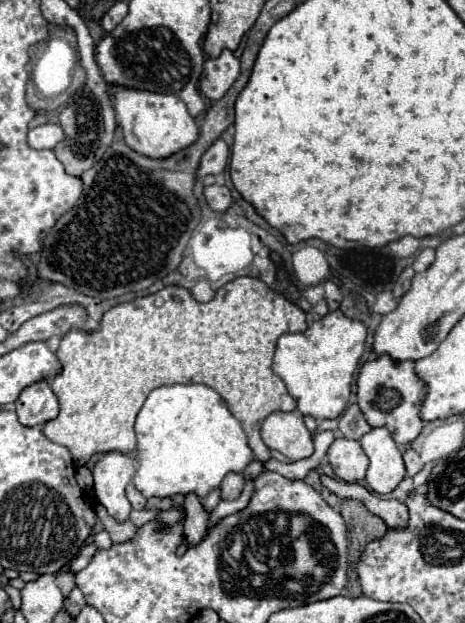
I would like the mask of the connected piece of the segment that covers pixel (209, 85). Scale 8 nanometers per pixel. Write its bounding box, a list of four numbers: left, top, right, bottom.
[200,51,240,101]

